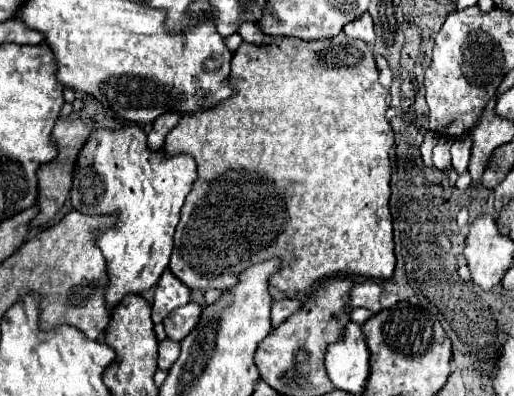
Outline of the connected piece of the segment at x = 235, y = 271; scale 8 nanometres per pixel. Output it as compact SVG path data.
M339 33L333 39L327 41L309 41L301 43L293 37L277 37L273 45L261 47L251 43L241 43L241 47L235 51L231 61L231 85L235 87L237 95L229 97L227 101L221 101L213 109L199 111L195 115L185 115L177 123L175 129L171 129L163 143L163 153L175 155L175 153L187 153L191 155L199 165L199 207L197 207L197 181L191 189L191 193L185 199L185 205L181 209L181 223L175 231L175 249L171 255L169 271L183 281L189 289L231 289L237 285L237 277L247 267L281 257L281 267L269 277L271 285L279 291L311 291L315 283L321 277L327 275L365 275L365 277L377 277L377 279L389 279L395 269L395 255L393 255L393 225L391 225L391 213L389 213L389 177L391 177L391 165L389 165L389 149L393 147L395 135L385 119L387 109L387 89L379 85L379 71L375 67L375 59L363 41L347 39L343 33Z

